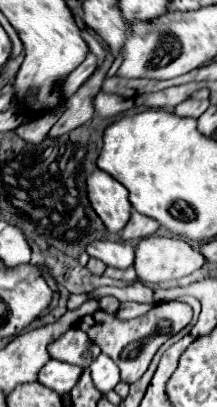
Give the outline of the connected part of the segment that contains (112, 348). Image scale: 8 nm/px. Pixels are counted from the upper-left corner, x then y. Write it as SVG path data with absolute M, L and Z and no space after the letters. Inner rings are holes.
M170 300L170 302L162 302L162 304L154 306L148 314L132 318L132 320L120 320L116 314L108 314L104 310L96 310L90 320L88 320L88 316L84 316L78 322L78 328L82 332L86 332L88 338L94 344L100 344L102 352L108 354L116 362L116 366L120 368L122 380L128 382L128 384L132 384L132 382L140 380L140 376L148 370L148 366L150 366L152 356L156 354L156 350L170 336L178 334L184 326L188 326L190 320L192 320L192 308L186 302Z

